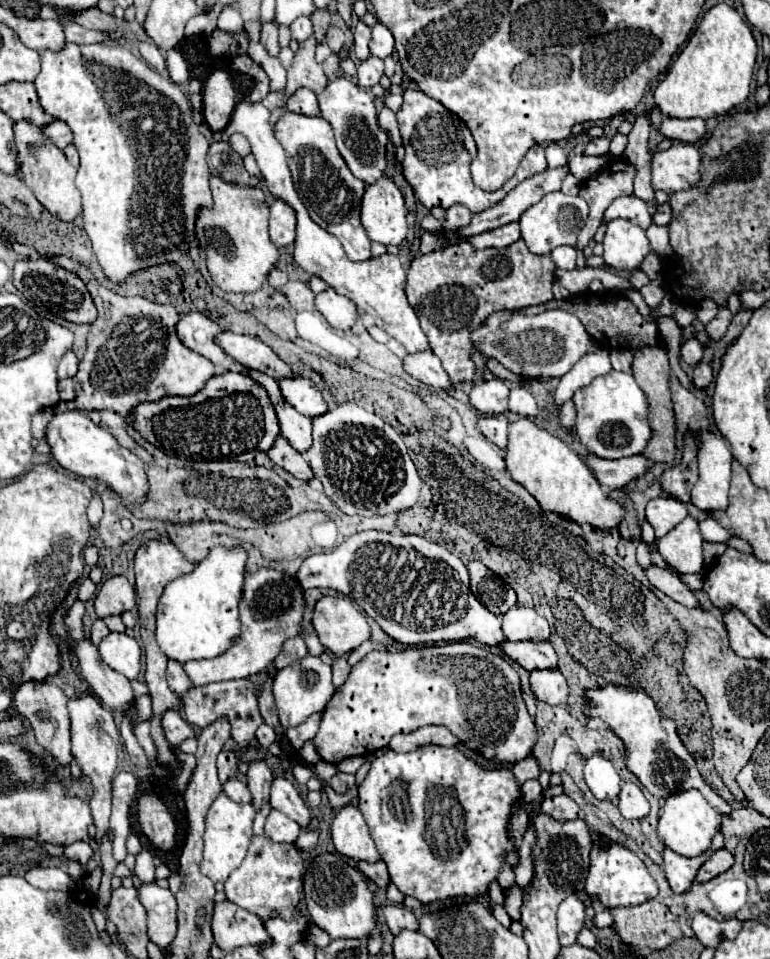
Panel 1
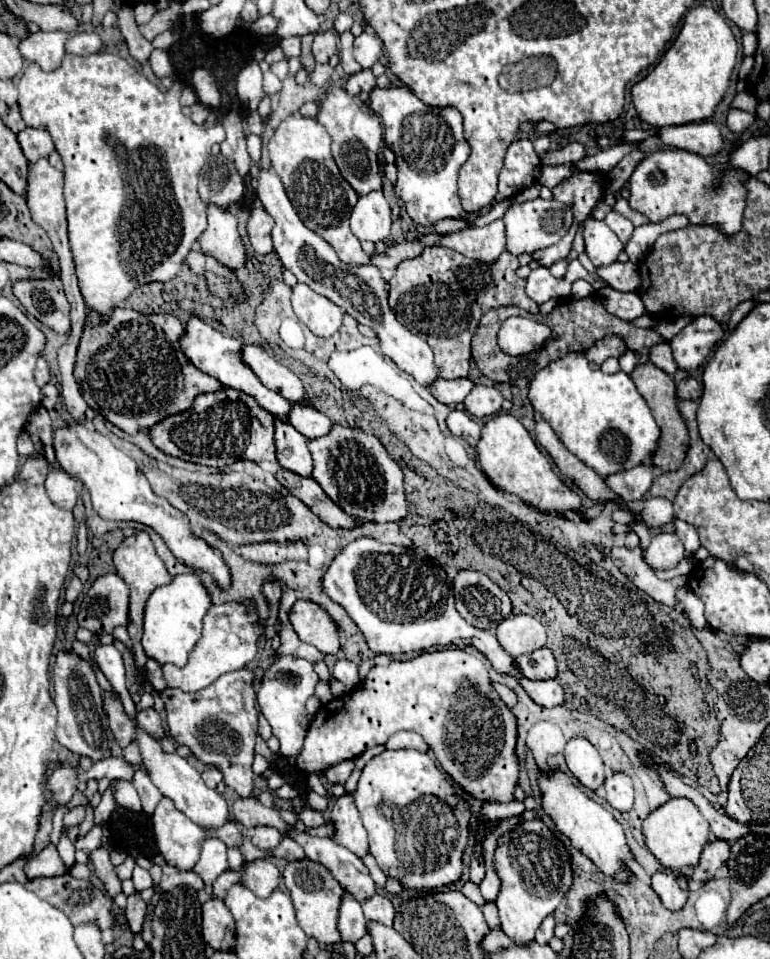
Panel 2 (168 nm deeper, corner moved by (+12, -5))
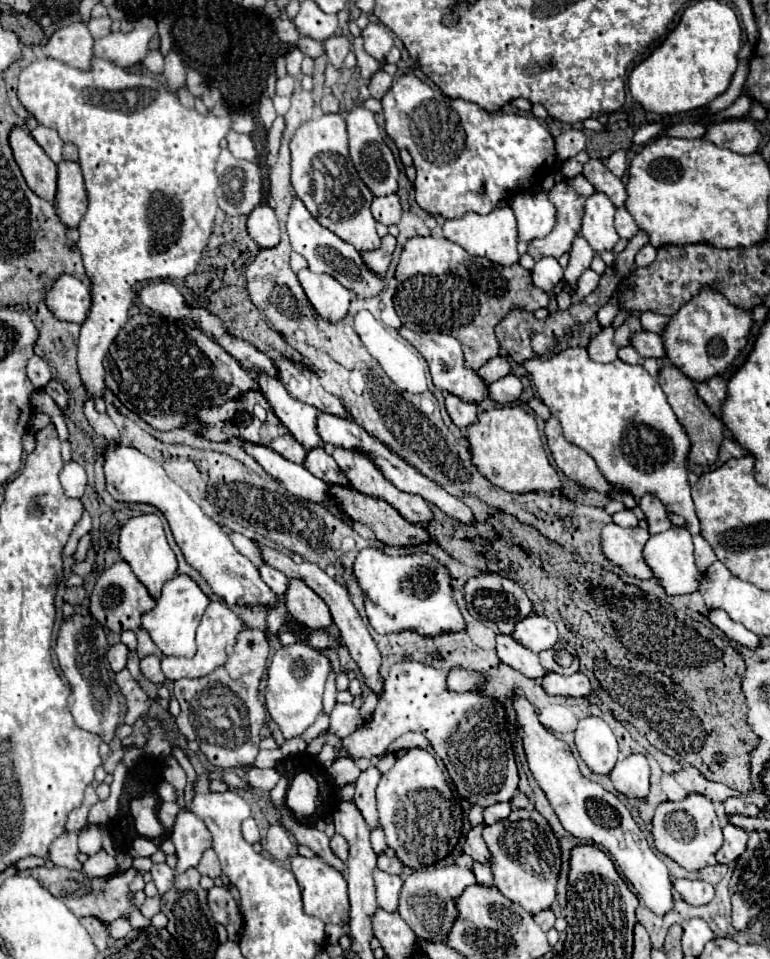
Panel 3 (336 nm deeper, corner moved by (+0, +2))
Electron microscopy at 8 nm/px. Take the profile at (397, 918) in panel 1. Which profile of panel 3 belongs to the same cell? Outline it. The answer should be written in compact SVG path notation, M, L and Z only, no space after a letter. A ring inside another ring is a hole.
M379 868L373 870L373 880L375 880L375 888L377 888L377 902L379 902L379 906L383 910L387 910L387 912L395 912L403 880L399 876L387 874L387 872L379 870Z

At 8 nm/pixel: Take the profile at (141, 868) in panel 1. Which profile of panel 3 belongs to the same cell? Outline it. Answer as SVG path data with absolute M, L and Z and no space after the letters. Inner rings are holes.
M153 864L151 874L153 874L153 882L155 882L159 894L165 894L167 890L171 890L173 880L175 880L175 870L173 868L169 868L167 864Z

